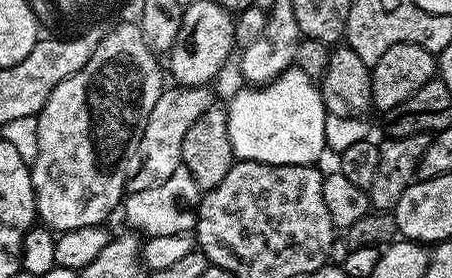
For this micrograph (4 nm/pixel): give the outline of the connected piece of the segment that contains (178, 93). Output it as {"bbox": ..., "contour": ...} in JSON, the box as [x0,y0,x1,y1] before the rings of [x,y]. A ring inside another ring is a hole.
{"bbox":[126,86,213,193],"contour":[[[171,86],[159,95],[157,106],[149,110],[145,130],[139,139],[137,149],[139,169],[130,173],[126,186],[128,193],[145,191],[148,188],[157,187],[158,184],[163,184],[179,165],[182,165],[181,142],[185,142],[185,134],[189,131],[189,126],[193,126],[193,122],[197,122],[197,118],[213,102],[211,90],[207,86],[201,88]]]}

